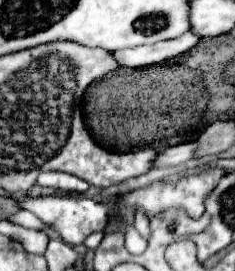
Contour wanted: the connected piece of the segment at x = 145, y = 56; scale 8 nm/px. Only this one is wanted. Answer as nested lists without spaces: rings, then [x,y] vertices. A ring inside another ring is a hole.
[[[188,31],[182,37],[170,39],[170,41],[160,41],[154,45],[140,45],[132,49],[120,49],[114,51],[114,59],[122,67],[146,67],[146,65],[156,65],[160,61],[172,59],[176,55],[182,55],[190,51],[202,37],[196,31]]]

